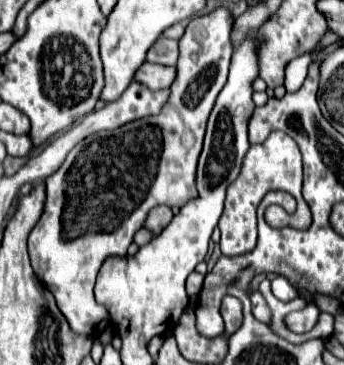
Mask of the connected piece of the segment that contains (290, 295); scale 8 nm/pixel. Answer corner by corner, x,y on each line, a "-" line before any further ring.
277,275
273,281
271,281
271,289
273,289
273,295
281,301
291,301
295,297
299,297
299,291
297,287
283,275

